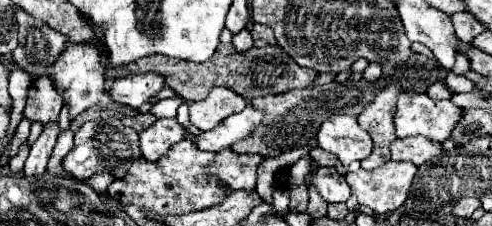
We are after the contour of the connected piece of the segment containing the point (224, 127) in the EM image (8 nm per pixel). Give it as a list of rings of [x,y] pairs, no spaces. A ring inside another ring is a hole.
[[[246,104],[246,110],[222,120],[214,130],[200,132],[196,136],[196,144],[198,148],[210,150],[210,152],[230,148],[234,142],[250,138],[262,120],[264,120],[264,112],[254,108],[252,104]]]

